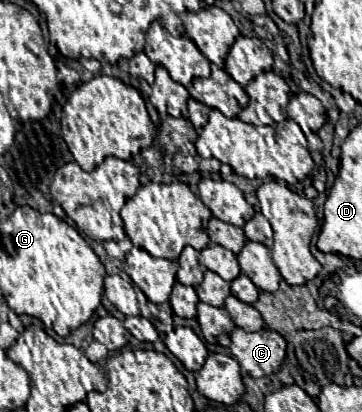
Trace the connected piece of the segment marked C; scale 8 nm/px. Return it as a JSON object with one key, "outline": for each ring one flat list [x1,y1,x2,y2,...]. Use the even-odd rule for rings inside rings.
{"outline":[[236,327,230,339,230,353,250,377,266,377,280,371,286,355,286,341,280,333,270,329,250,333]]}

